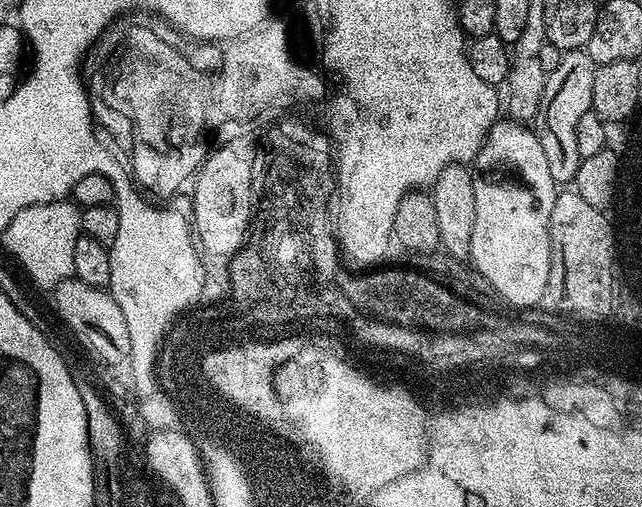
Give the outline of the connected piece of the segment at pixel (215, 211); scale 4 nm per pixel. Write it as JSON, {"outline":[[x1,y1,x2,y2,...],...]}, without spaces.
{"outline":[[238,138,222,150,222,154,210,154,205,157,205,162,197,172,192,187,194,194,192,196,192,208,190,212,193,217,193,229,195,235,202,235,206,248,202,248,196,243,192,252,195,252,196,264,200,271,200,290,196,298,190,302,192,308,202,308,219,303,231,289,230,273,231,264,235,259,239,249,244,244,250,229,250,223,247,222,248,216,248,186,250,186,250,167,245,161,250,158,250,154,255,152,256,148,247,144,246,138]]}

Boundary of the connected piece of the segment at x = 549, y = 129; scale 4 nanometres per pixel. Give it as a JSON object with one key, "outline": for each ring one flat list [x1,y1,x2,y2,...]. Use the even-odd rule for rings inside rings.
{"outline":[[565,51,558,66,553,72,547,73,545,78,541,102,534,119,534,131,538,142,542,142,542,154,546,154,550,178,554,178,560,186,571,185,578,174,581,158,574,133,582,114,592,111,594,74,597,67,587,51]]}

